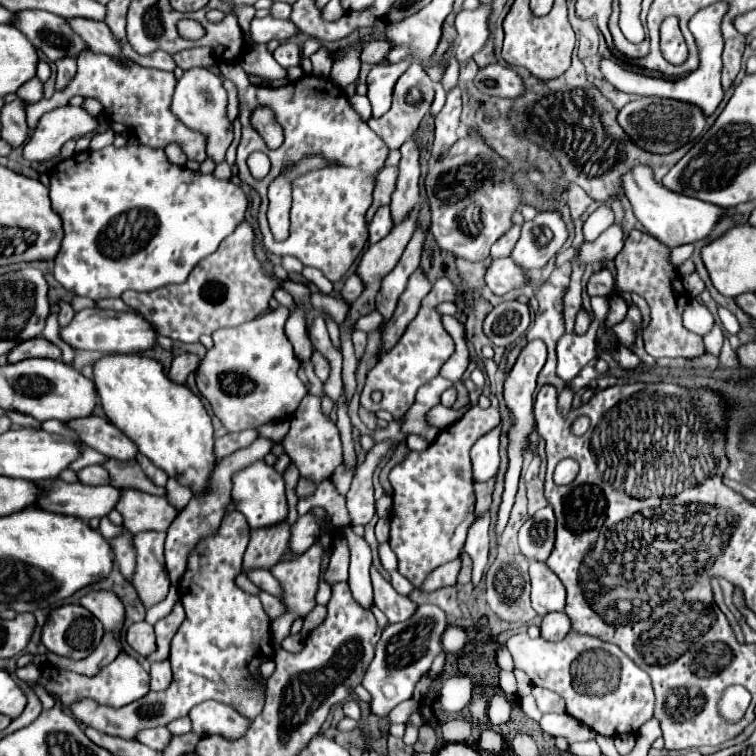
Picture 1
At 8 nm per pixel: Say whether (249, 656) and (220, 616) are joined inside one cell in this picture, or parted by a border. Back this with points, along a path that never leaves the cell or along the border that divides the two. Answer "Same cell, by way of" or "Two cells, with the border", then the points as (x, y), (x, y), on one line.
Same cell, by way of (240, 636)

